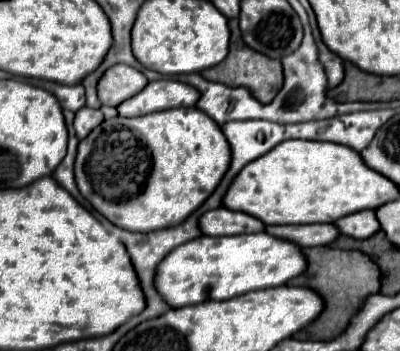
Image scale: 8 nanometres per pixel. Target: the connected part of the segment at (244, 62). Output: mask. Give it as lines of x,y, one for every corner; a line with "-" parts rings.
230,20
230,26
232,26
232,38
230,38
230,54
226,56
224,62
220,62
218,66
214,68
208,68
204,72
200,72
206,80
212,80
212,82
224,82
226,86
244,86
252,92
252,96
256,100
260,100
262,104
270,104
276,94
280,92
280,86
284,82
284,72
282,72
282,64
280,60
272,60
272,58
266,58
264,54
258,54
254,50
250,50
242,38
240,38
240,32
238,32
238,26
236,26
236,20

